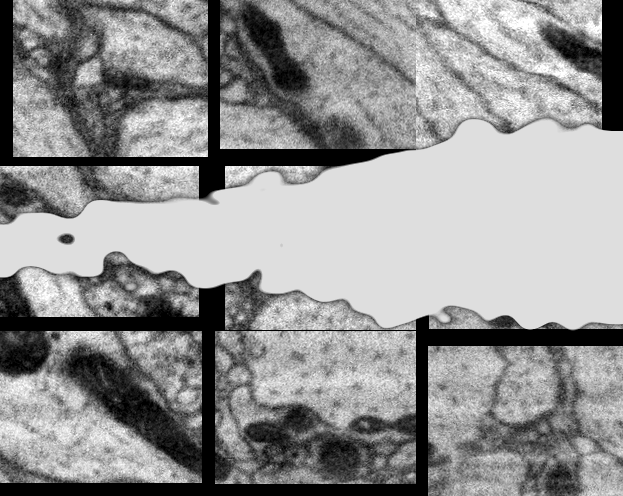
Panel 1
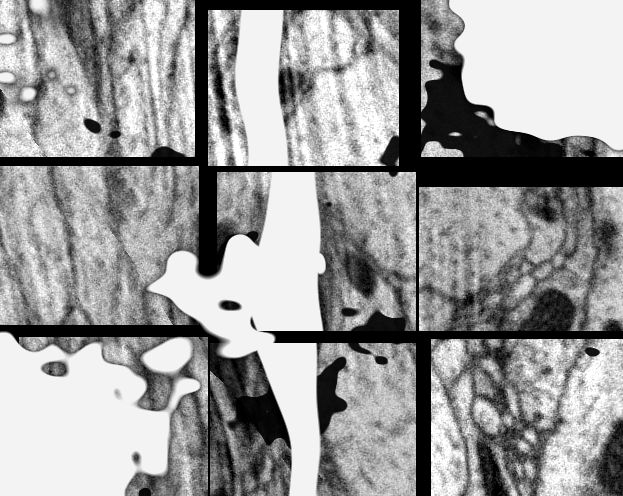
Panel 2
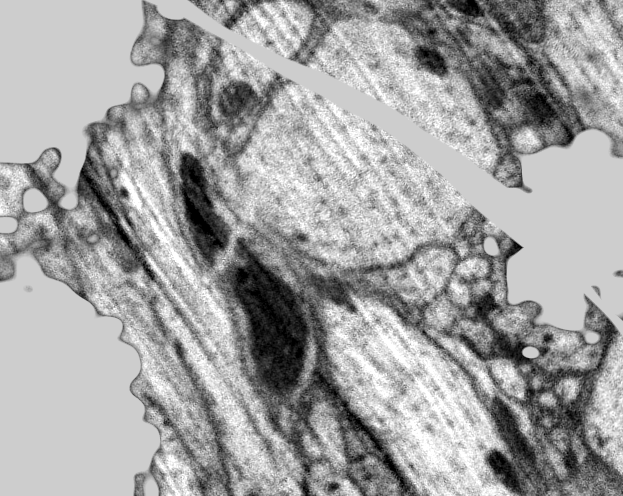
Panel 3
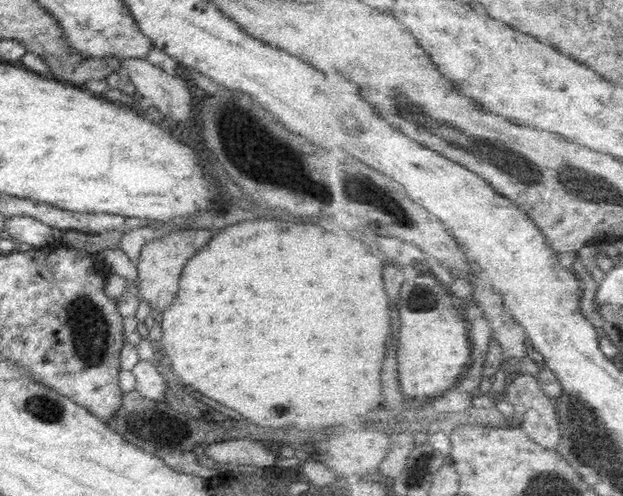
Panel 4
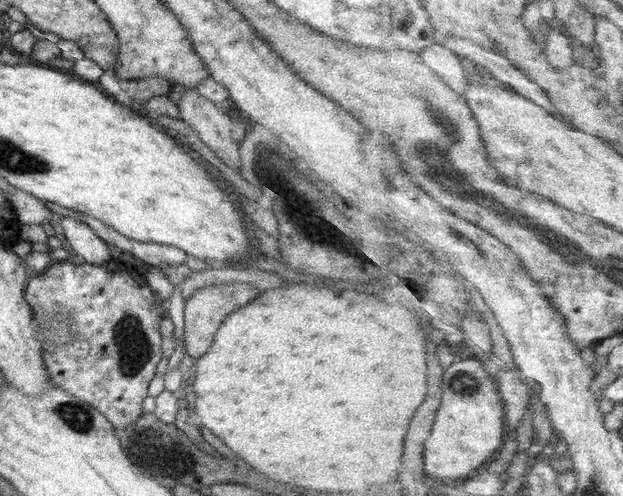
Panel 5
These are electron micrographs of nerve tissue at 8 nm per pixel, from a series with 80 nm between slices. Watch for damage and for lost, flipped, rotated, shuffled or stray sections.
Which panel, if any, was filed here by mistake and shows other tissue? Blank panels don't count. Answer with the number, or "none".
none

